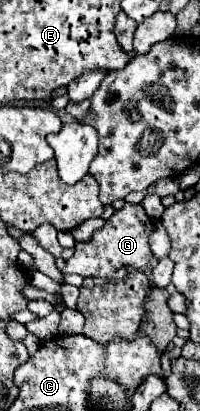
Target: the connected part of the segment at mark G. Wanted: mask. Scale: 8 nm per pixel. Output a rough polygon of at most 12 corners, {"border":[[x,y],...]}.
{"border":[[124,204],[62,274],[112,280],[122,266],[146,268],[154,222]]}

